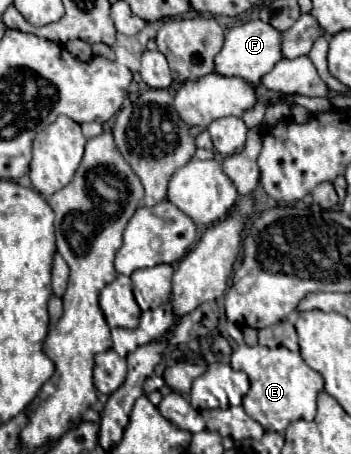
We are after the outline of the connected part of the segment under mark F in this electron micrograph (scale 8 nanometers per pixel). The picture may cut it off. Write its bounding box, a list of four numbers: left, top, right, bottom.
[214,19,282,87]

